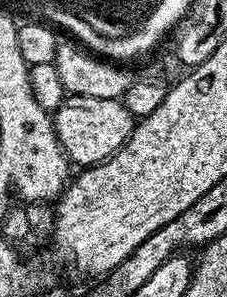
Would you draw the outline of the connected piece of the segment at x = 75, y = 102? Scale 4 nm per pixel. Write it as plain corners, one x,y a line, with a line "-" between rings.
67,95
53,112
55,136
72,164
76,168
86,169
104,163
125,145
131,135
137,119
131,115
123,101
105,97
81,97

